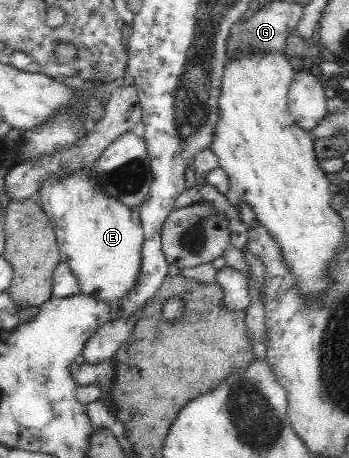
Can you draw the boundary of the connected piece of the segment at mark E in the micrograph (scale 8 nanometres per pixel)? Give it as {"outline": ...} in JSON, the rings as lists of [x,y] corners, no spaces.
{"outline":[[[88,169],[66,178],[45,180],[36,197],[40,198],[44,213],[55,227],[61,262],[68,264],[79,284],[79,292],[107,303],[120,302],[121,298],[128,296],[137,285],[142,270],[145,235],[138,208],[130,210],[124,203],[109,198],[100,185],[88,179]]]}

